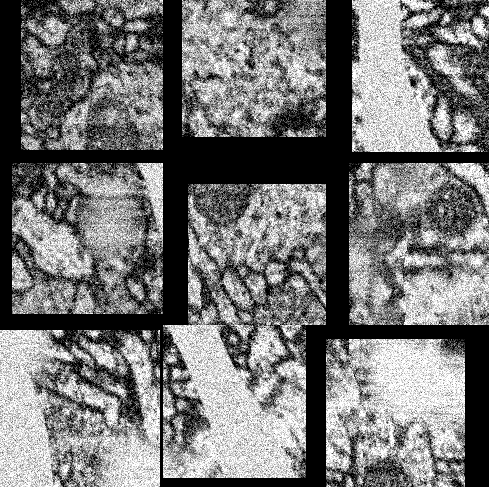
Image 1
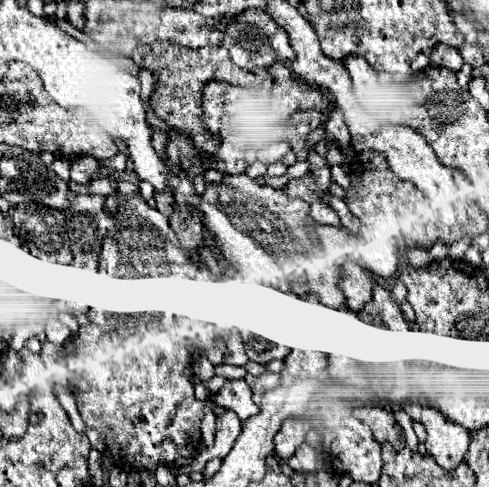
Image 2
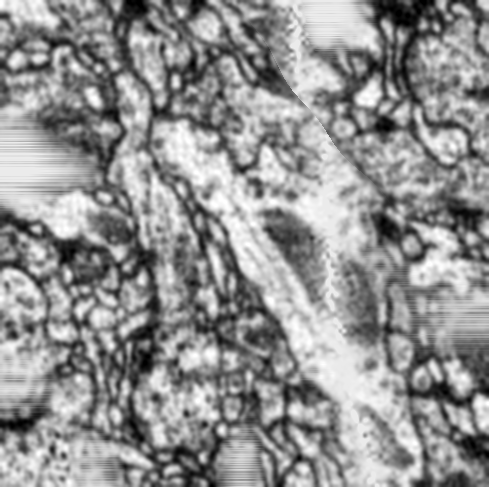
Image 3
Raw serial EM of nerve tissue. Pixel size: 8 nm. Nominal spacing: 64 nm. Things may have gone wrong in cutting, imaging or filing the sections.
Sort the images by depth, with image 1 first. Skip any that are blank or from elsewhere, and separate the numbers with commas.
1, 2, 3

